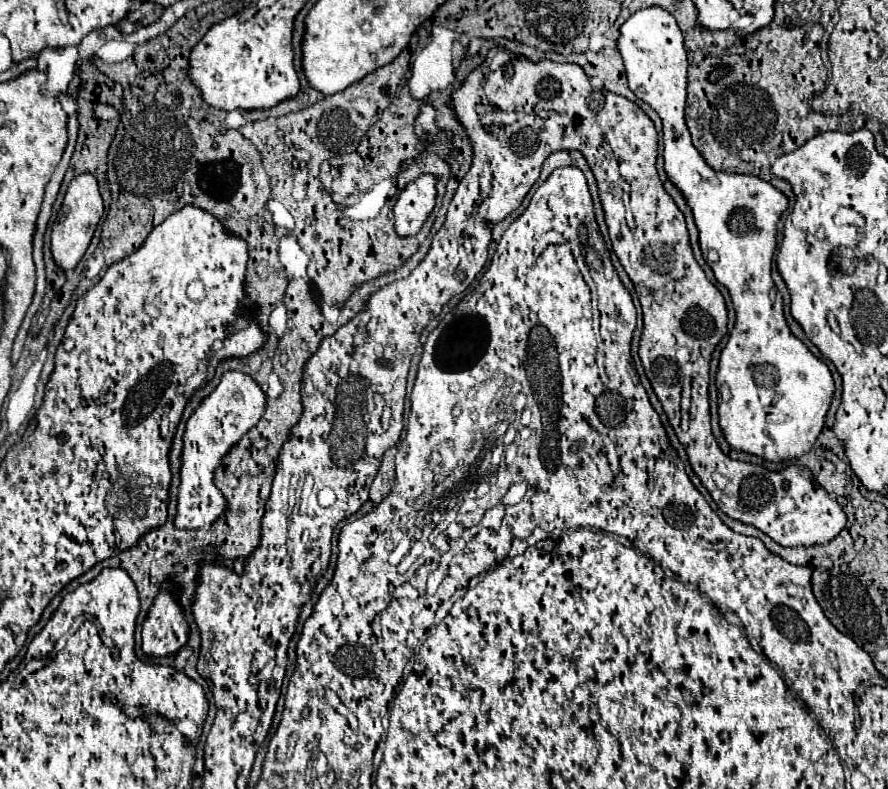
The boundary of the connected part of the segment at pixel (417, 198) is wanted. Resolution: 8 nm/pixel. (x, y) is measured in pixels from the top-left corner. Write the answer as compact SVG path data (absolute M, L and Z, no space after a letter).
M420 175L410 181L394 203L394 231L398 237L416 235L436 205L436 175Z

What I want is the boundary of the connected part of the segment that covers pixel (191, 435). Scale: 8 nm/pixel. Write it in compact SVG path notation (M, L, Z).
M228 371L220 379L218 387L208 395L194 415L186 423L182 469L180 469L180 489L178 489L178 515L174 525L178 529L198 529L212 525L222 513L226 513L226 499L214 485L214 469L226 451L240 441L240 437L254 427L264 413L264 393L256 381L240 371Z

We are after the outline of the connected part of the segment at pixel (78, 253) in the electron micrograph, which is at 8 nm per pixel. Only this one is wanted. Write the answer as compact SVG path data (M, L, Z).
M80 173L78 177L72 179L72 183L64 195L62 207L58 211L56 223L52 225L52 257L58 267L68 271L78 265L78 261L82 259L82 255L86 253L86 249L92 241L92 235L94 235L96 225L102 219L102 215L104 215L104 201L102 201L96 177L92 173Z

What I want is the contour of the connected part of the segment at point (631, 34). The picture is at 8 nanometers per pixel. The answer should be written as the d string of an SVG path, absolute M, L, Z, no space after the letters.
M646 7L636 11L622 27L618 49L626 65L628 85L636 93L638 99L646 101L662 119L664 125L664 163L668 179L682 191L686 203L692 209L698 233L700 233L700 249L708 253L714 249L718 253L718 261L710 265L718 283L722 283L736 309L736 323L730 333L726 347L720 353L720 365L716 373L718 383L728 383L732 397L718 404L719 424L726 441L732 449L744 451L750 455L758 455L768 461L788 461L798 459L812 449L816 443L828 407L834 395L834 381L830 369L814 357L808 347L796 339L784 319L782 297L776 291L770 267L776 251L776 225L782 211L788 207L786 195L776 191L770 183L754 177L754 175L736 175L736 173L716 173L710 169L698 149L690 141L690 133L684 123L684 107L686 107L686 87L688 87L688 61L684 49L684 35L678 29L676 19L662 7Z

